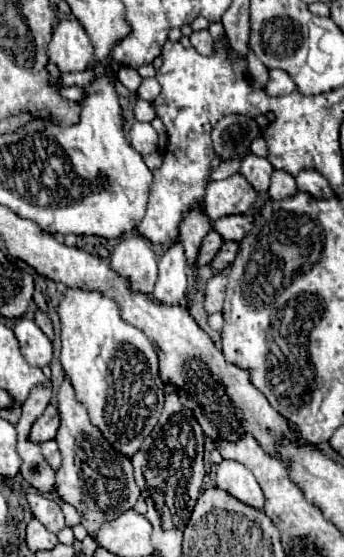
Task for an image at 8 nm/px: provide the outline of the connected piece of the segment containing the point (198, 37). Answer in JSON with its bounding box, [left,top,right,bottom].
[189,29,213,55]

